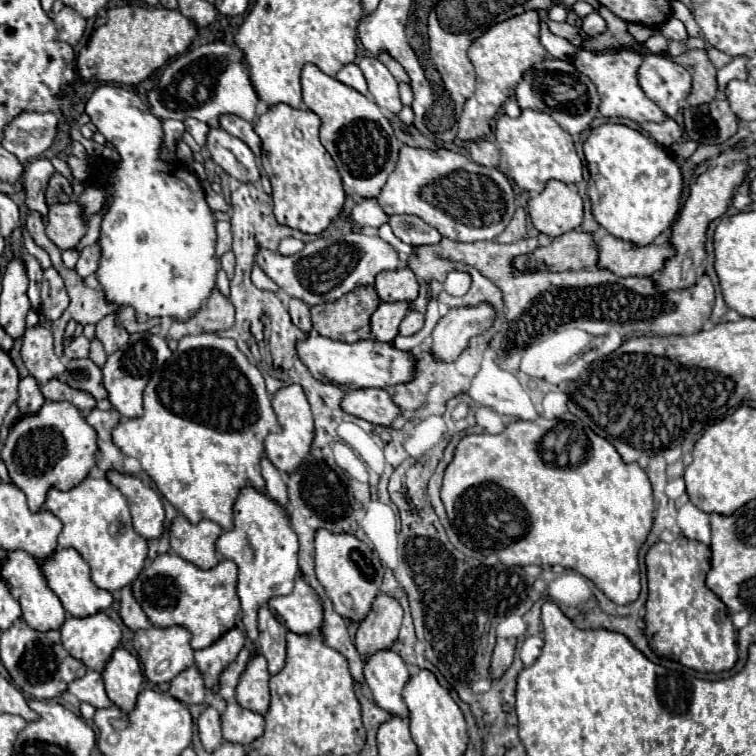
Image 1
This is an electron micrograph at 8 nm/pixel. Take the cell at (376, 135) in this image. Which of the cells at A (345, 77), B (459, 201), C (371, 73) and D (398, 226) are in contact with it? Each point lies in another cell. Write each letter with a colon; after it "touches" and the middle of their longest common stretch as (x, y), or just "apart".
A: touches (351, 87)
B: touches (391, 172)
C: touches (378, 106)
D: apart

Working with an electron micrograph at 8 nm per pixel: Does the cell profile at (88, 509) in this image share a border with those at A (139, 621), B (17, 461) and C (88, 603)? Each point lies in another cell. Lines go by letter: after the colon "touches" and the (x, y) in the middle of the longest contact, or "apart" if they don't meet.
A: touches (124, 586)
B: touches (62, 490)
C: touches (89, 569)

